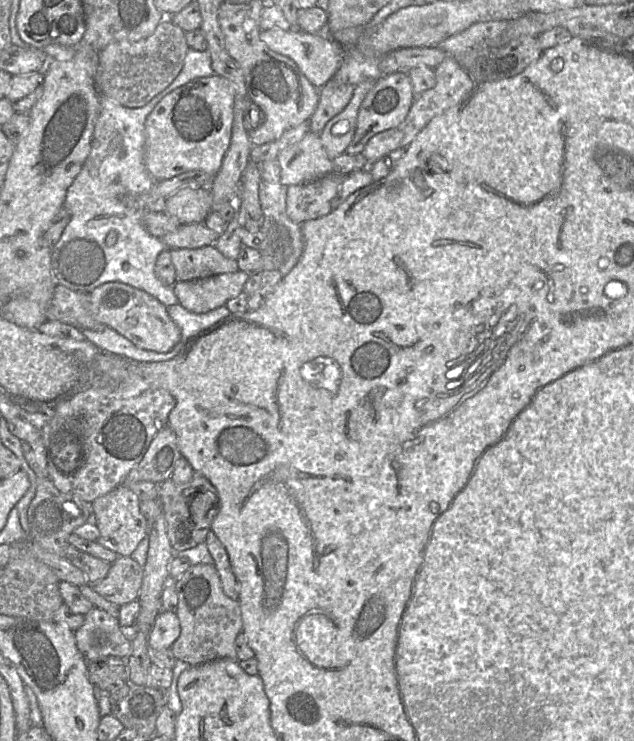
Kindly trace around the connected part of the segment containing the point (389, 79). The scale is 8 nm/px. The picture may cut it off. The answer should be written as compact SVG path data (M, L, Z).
M396 72L383 75L375 81L372 89L362 101L358 117L357 128L353 139L346 149L346 153L356 155L362 153L367 142L376 134L399 126L406 118L414 102L412 84L408 73Z

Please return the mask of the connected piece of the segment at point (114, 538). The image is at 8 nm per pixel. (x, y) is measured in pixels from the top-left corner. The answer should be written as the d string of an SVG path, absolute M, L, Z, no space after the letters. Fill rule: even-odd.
M118 486L92 502L96 526L99 530L98 544L119 556L131 556L139 543L149 534L149 525L140 510L140 500L130 487Z

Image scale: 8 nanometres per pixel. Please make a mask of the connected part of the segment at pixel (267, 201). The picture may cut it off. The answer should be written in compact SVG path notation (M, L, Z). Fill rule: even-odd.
M260 182L259 199L265 220L286 226L296 249L302 249L299 227L289 220L286 213L287 187L281 183Z

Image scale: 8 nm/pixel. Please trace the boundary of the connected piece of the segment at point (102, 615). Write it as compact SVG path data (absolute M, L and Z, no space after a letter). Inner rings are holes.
M99 608L84 615L83 625L74 632L78 650L87 663L102 660L108 656L128 659L131 640L116 617Z

